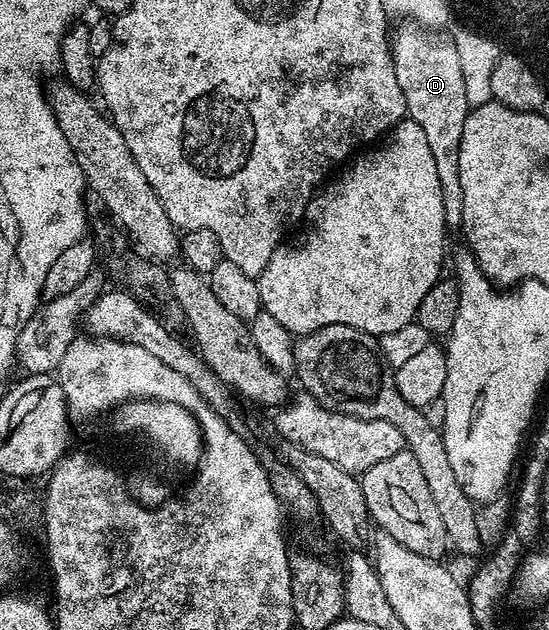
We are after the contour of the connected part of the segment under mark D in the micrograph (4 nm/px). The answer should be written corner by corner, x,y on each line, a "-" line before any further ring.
404,23
390,37
394,71
398,75
398,87
406,99
407,116
426,135
434,164
438,170
438,183
442,183
444,224
449,230
461,228
462,183
458,183
458,147
462,143
462,123
466,123
470,106
466,99
466,79
462,75
462,63
455,44
443,41
443,36
433,35
425,28

